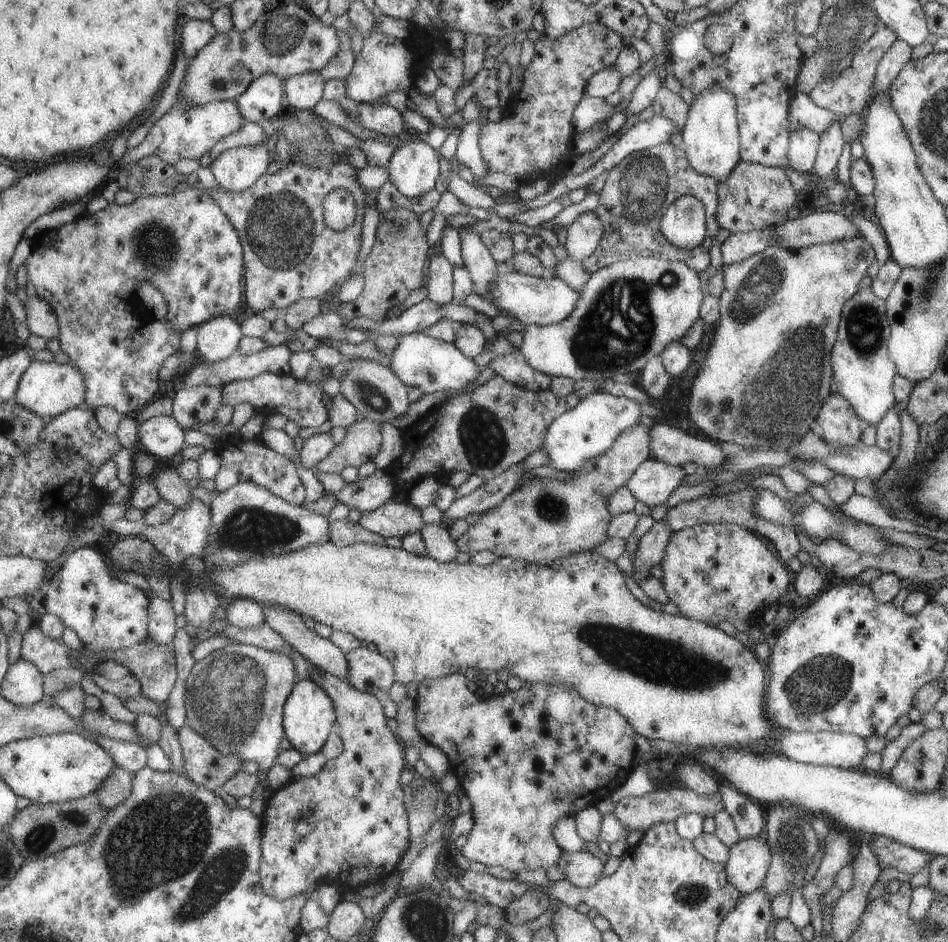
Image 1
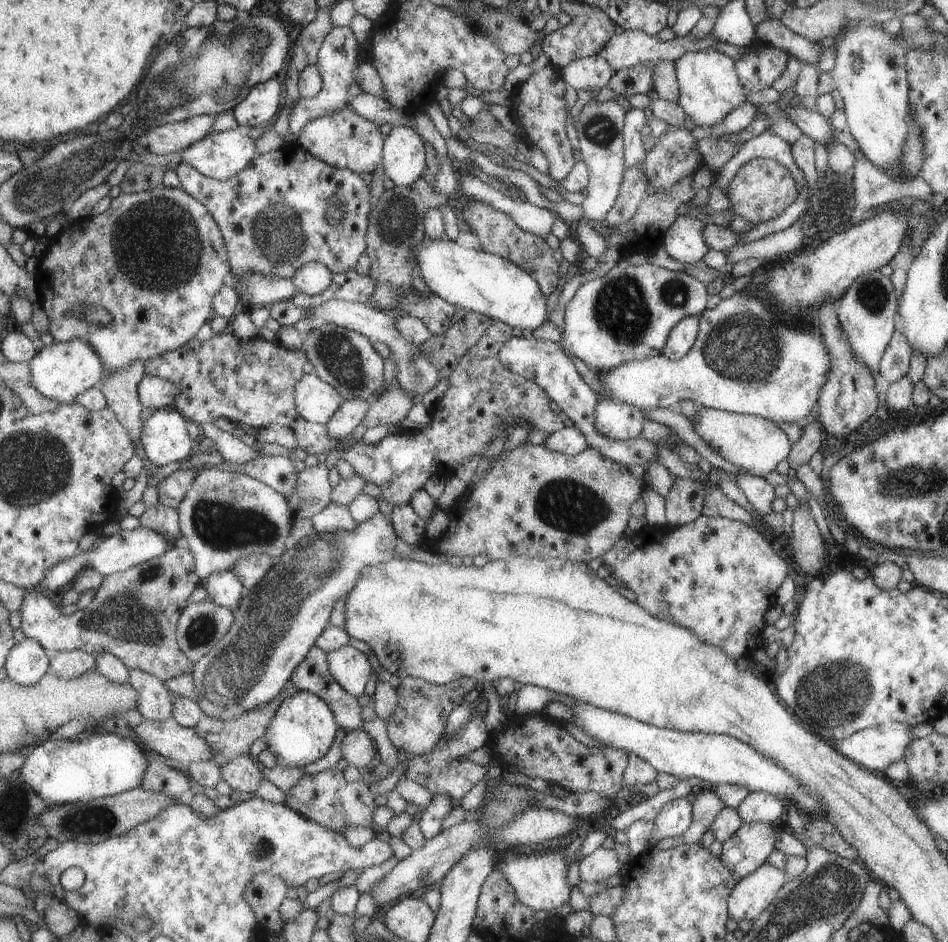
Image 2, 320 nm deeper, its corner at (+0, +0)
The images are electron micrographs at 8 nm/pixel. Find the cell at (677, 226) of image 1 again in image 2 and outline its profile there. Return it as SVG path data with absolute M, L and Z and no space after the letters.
M677 215L665 232L666 253L685 265L702 260L709 250L702 235L704 224L693 217Z

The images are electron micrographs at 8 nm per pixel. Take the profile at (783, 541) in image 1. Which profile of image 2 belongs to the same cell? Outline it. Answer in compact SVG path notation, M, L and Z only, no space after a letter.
M720 470L720 476L731 478L736 486L743 492L748 503L759 512L760 515L767 514L771 511L771 501L774 499L773 487L757 475L749 475L748 473L725 473Z

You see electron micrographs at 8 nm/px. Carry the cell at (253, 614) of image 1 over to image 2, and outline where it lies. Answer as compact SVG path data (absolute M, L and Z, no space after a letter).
M233 571L213 573L202 586L209 591L211 600L234 610L246 594L244 584Z

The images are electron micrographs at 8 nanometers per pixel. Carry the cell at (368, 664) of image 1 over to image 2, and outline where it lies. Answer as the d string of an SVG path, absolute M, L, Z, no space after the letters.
M351 644L343 645L328 653L332 676L356 697L365 692L365 686L373 672L367 656L368 654Z

